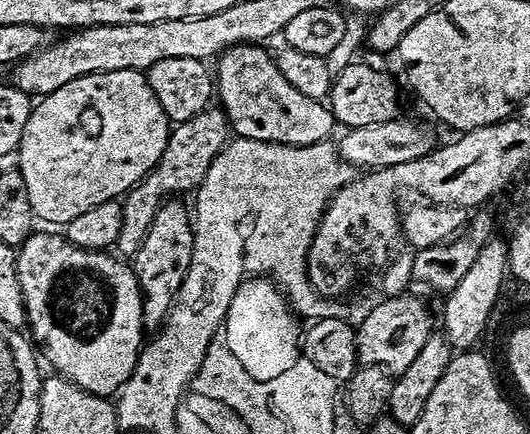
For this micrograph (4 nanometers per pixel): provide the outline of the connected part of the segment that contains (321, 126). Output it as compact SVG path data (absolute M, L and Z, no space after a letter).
M236 44L234 48L226 49L218 57L219 65L213 68L213 84L217 89L217 100L223 113L227 115L230 131L236 137L245 140L260 140L270 144L321 144L328 139L333 125L333 117L320 101L301 94L289 82L276 66L272 53L266 52L266 47L253 44Z

